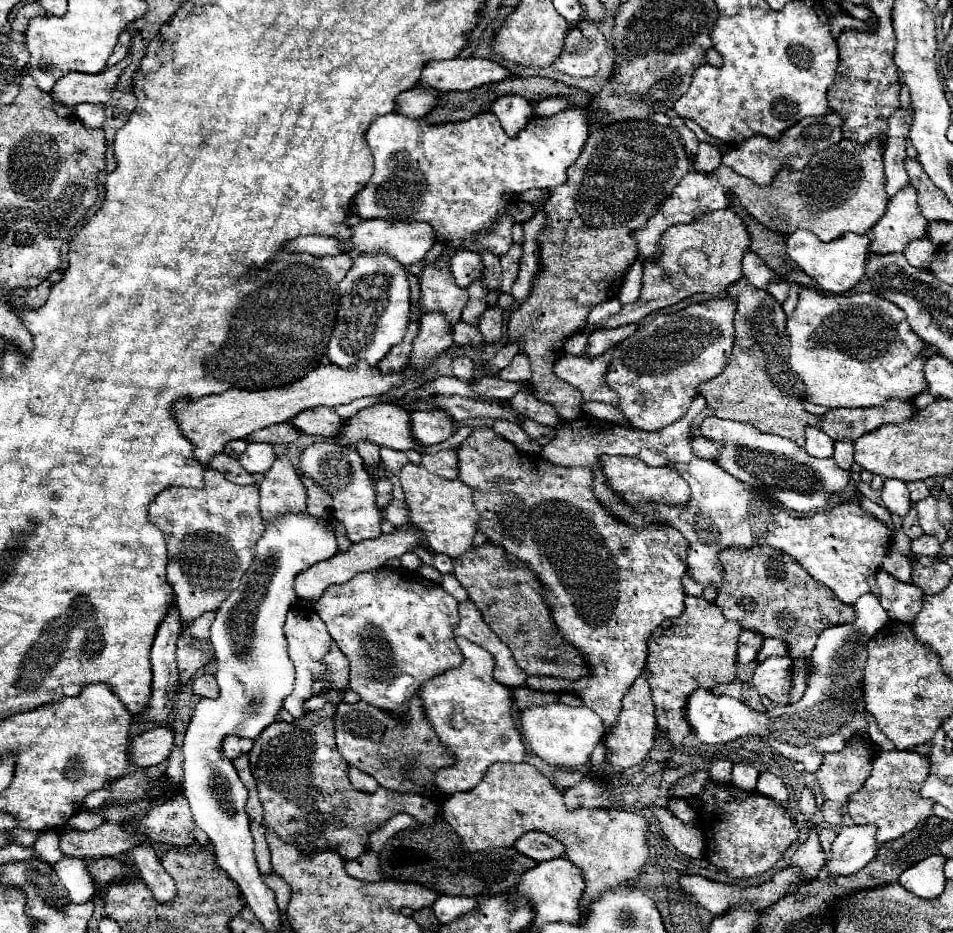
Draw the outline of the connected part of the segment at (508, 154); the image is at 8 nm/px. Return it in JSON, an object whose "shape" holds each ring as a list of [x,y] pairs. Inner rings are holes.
{"shape":[[[567,108],[563,112],[557,112],[549,118],[531,118],[527,128],[517,134],[517,138],[509,138],[505,130],[501,128],[497,116],[493,112],[483,112],[475,118],[469,118],[467,122],[445,122],[445,124],[429,124],[425,118],[411,120],[403,114],[387,114],[379,116],[371,122],[367,130],[367,144],[375,158],[375,172],[367,186],[355,196],[353,206],[355,214],[369,220],[369,218],[399,218],[399,220],[419,220],[427,222],[439,232],[439,238],[449,240],[445,252],[455,250],[455,246],[461,246],[463,242],[471,242],[471,234],[475,230],[483,230],[483,226],[489,226],[495,216],[499,218],[499,226],[491,230],[491,234],[481,234],[479,242],[475,242],[475,250],[489,248],[497,256],[503,256],[511,240],[511,218],[505,216],[505,204],[501,196],[505,192],[521,194],[529,188],[555,188],[565,182],[567,168],[579,158],[583,144],[589,136],[589,126],[585,120],[585,114],[581,110]]]}

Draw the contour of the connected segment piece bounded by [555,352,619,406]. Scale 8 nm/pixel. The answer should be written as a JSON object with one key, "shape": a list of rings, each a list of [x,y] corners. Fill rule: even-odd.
{"shape":[[[605,352],[601,356],[591,356],[591,358],[565,354],[561,362],[555,364],[555,374],[565,382],[575,384],[581,390],[585,402],[597,400],[597,402],[607,402],[611,406],[619,406],[617,392],[613,392],[605,382],[605,374],[611,360],[611,352]]]}

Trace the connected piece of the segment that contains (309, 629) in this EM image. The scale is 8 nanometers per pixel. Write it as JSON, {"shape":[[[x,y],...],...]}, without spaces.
{"shape":[[[291,610],[287,614],[287,622],[285,622],[285,636],[287,636],[287,652],[289,658],[295,666],[295,688],[293,692],[283,700],[283,708],[289,710],[295,718],[303,716],[303,702],[307,698],[311,698],[311,682],[313,682],[313,674],[315,672],[323,672],[323,666],[319,666],[319,660],[327,654],[329,644],[331,644],[331,636],[327,634],[325,624],[321,622],[321,618],[311,612],[311,610]]]}

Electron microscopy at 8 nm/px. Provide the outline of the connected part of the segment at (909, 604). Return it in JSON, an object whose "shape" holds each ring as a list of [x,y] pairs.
{"shape":[[[877,572],[877,584],[881,588],[881,606],[891,620],[913,622],[923,606],[923,590],[915,584],[903,584],[891,578],[887,572]]]}

